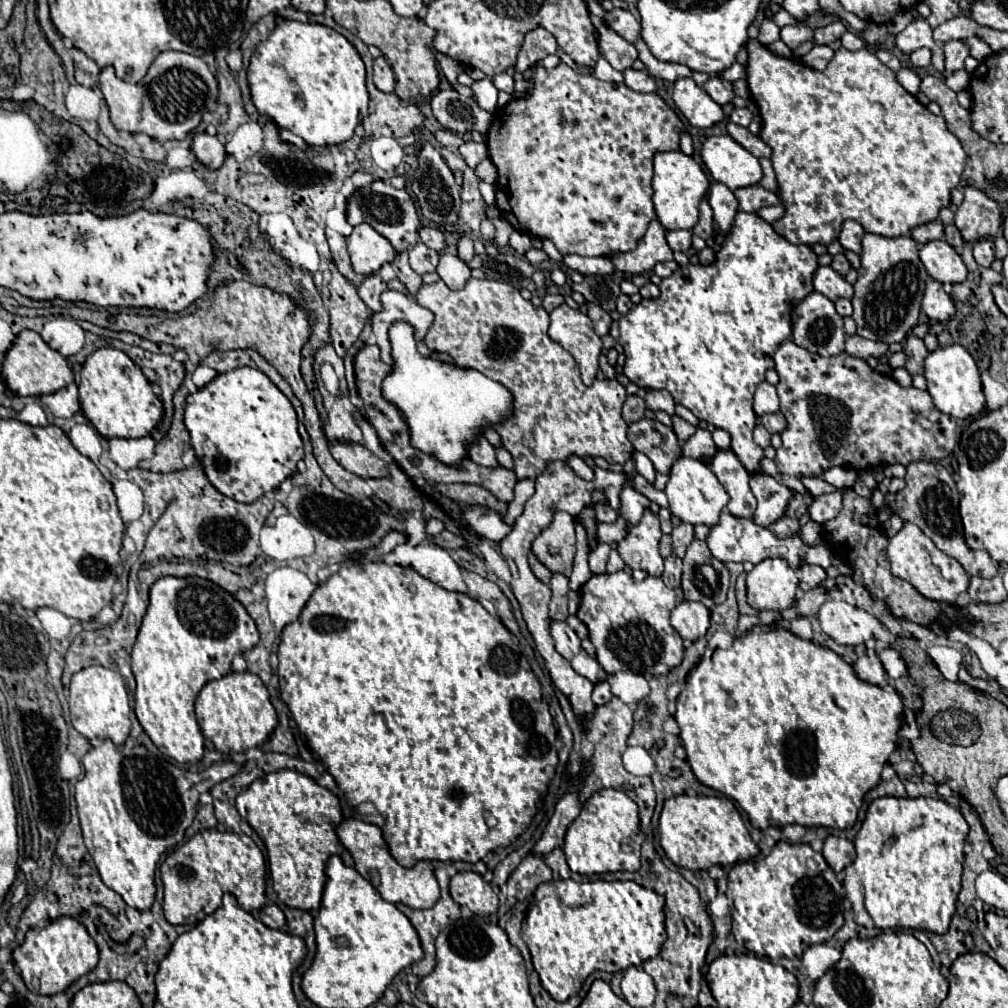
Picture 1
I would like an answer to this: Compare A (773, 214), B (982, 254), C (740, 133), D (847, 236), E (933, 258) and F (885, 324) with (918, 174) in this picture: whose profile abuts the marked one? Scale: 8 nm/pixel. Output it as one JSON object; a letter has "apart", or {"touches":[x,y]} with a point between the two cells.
{"A":{"touches":[782,214]},"B":"apart","C":{"touches":[766,144]},"D":{"touches":[854,221]},"E":"apart","F":{"touches":[886,237]}}

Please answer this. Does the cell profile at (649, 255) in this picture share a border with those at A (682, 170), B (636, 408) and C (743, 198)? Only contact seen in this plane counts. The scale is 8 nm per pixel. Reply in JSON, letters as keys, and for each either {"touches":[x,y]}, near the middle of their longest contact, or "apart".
{"A":{"touches":[660,224]},"B":"apart","C":"apart"}

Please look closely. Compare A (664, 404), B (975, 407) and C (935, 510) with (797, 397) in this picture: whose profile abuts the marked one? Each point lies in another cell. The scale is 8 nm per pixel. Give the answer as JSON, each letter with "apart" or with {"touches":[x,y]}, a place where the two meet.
{"A":"apart","B":{"touches":[937,408]},"C":{"touches":[925,460]}}

